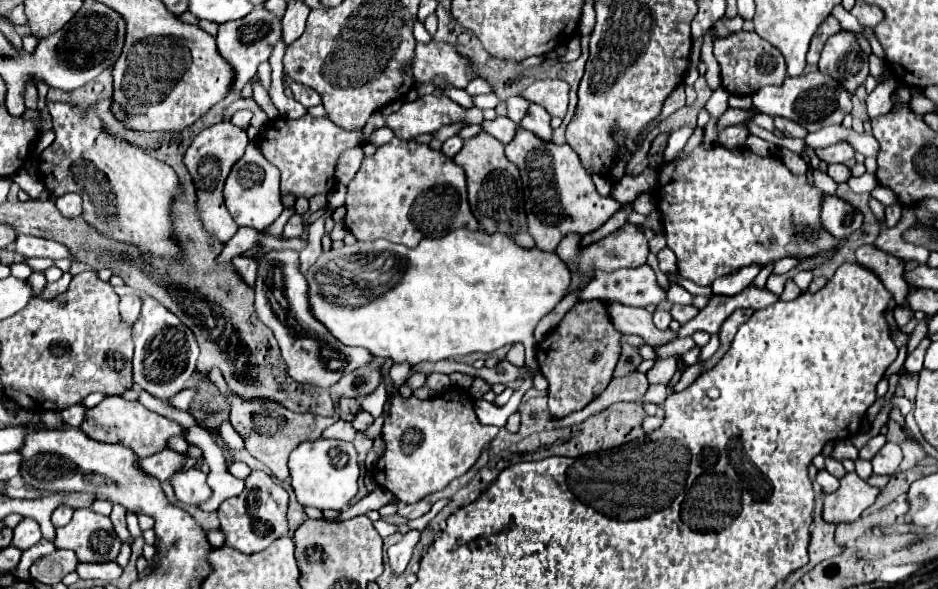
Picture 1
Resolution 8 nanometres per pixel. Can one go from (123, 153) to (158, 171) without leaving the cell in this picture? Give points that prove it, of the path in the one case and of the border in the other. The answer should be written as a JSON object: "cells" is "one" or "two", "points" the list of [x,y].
{"cells":"one","points":[[140,169]]}

